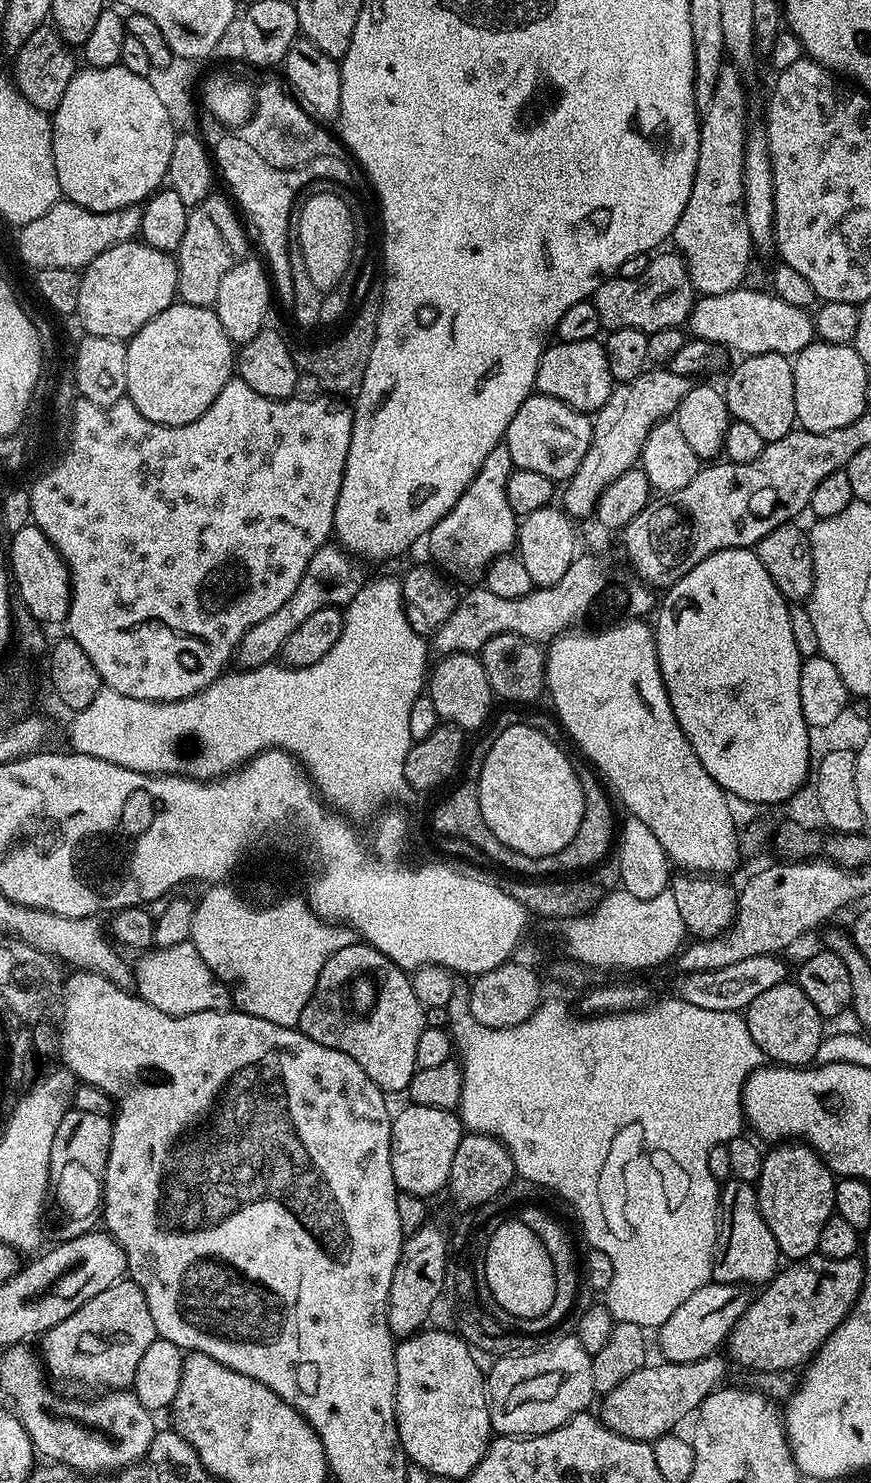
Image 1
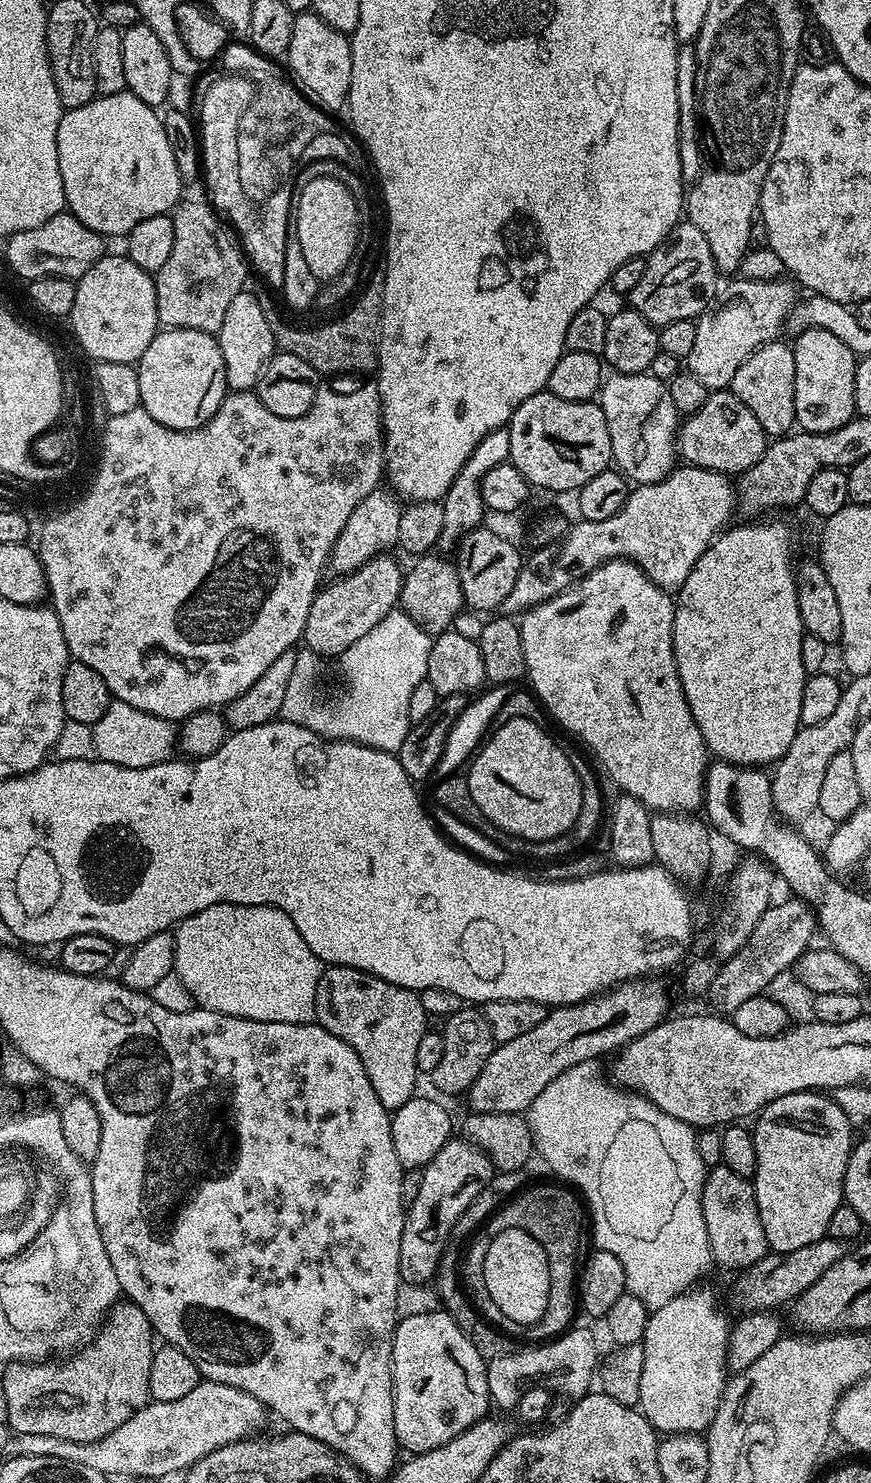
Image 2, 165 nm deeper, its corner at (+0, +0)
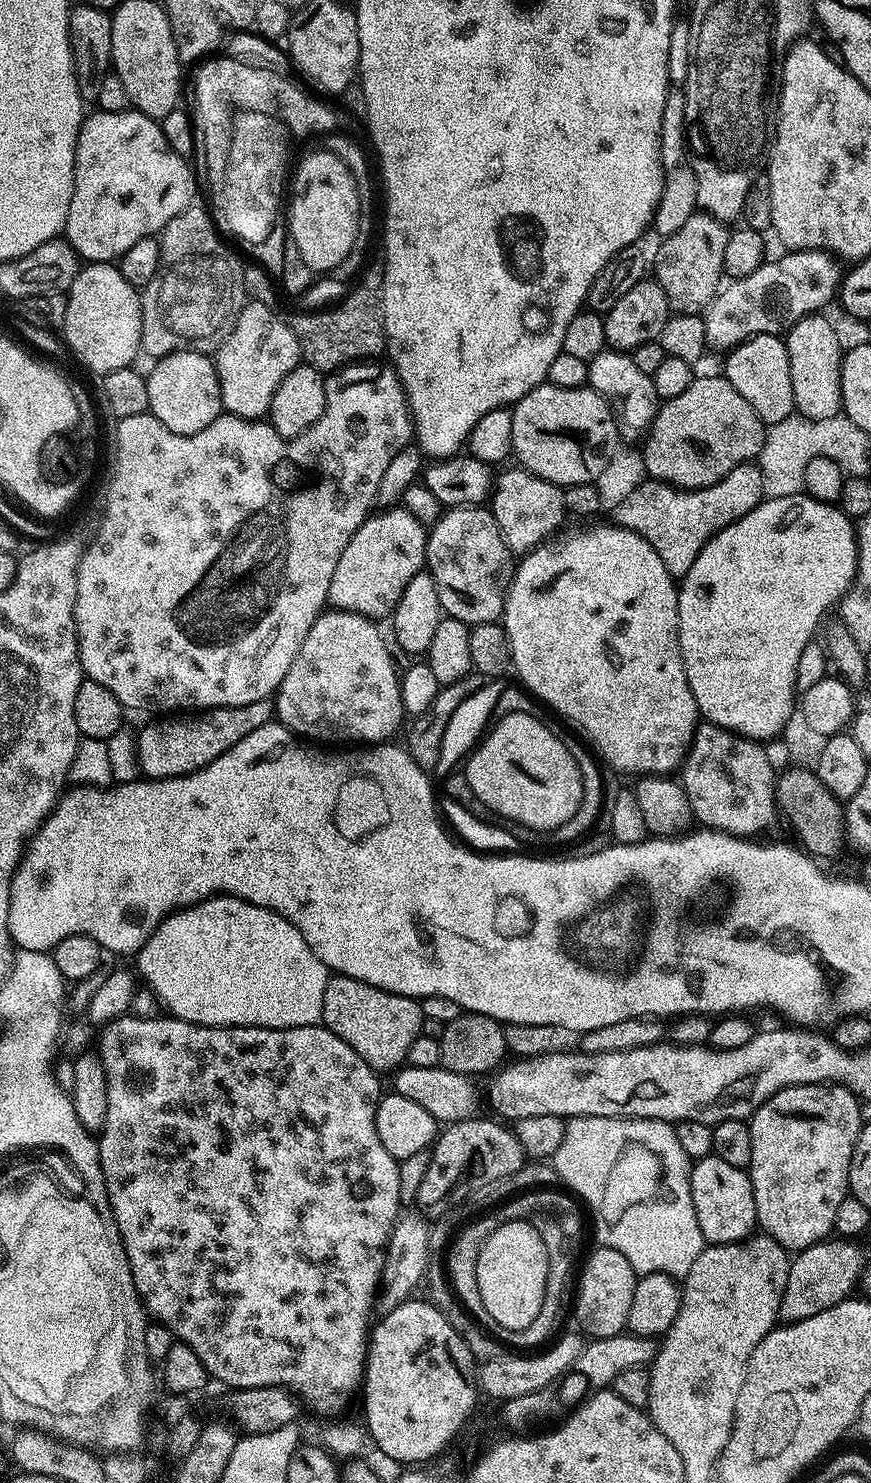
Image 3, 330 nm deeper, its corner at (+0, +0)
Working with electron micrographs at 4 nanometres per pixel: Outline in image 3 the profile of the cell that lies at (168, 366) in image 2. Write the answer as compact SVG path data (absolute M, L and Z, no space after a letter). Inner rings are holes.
M171 352L155 361L152 373L147 373L148 411L158 417L162 426L174 434L198 434L210 422L222 415L220 383L216 365L203 352Z

